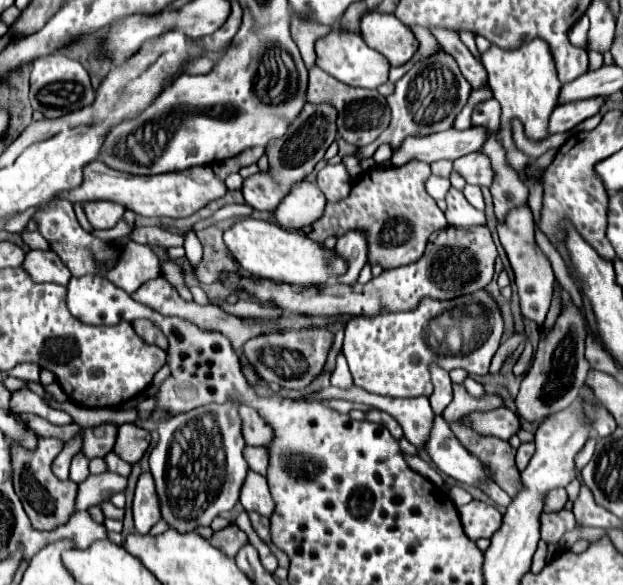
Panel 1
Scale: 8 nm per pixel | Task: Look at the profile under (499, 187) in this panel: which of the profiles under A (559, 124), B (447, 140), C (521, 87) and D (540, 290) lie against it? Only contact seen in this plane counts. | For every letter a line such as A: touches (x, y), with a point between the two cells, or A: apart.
A: apart
B: touches (484, 143)
C: touches (506, 156)
D: touches (512, 208)

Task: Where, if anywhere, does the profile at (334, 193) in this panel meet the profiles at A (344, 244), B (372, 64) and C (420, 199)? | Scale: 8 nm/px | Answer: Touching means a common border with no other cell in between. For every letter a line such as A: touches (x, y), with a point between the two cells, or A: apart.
A: apart
B: apart
C: touches (342, 198)

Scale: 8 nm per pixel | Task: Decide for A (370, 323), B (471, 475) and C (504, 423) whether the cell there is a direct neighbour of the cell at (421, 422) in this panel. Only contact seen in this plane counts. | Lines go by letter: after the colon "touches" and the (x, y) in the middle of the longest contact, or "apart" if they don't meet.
A: touches (395, 397)
B: touches (428, 433)
C: apart

